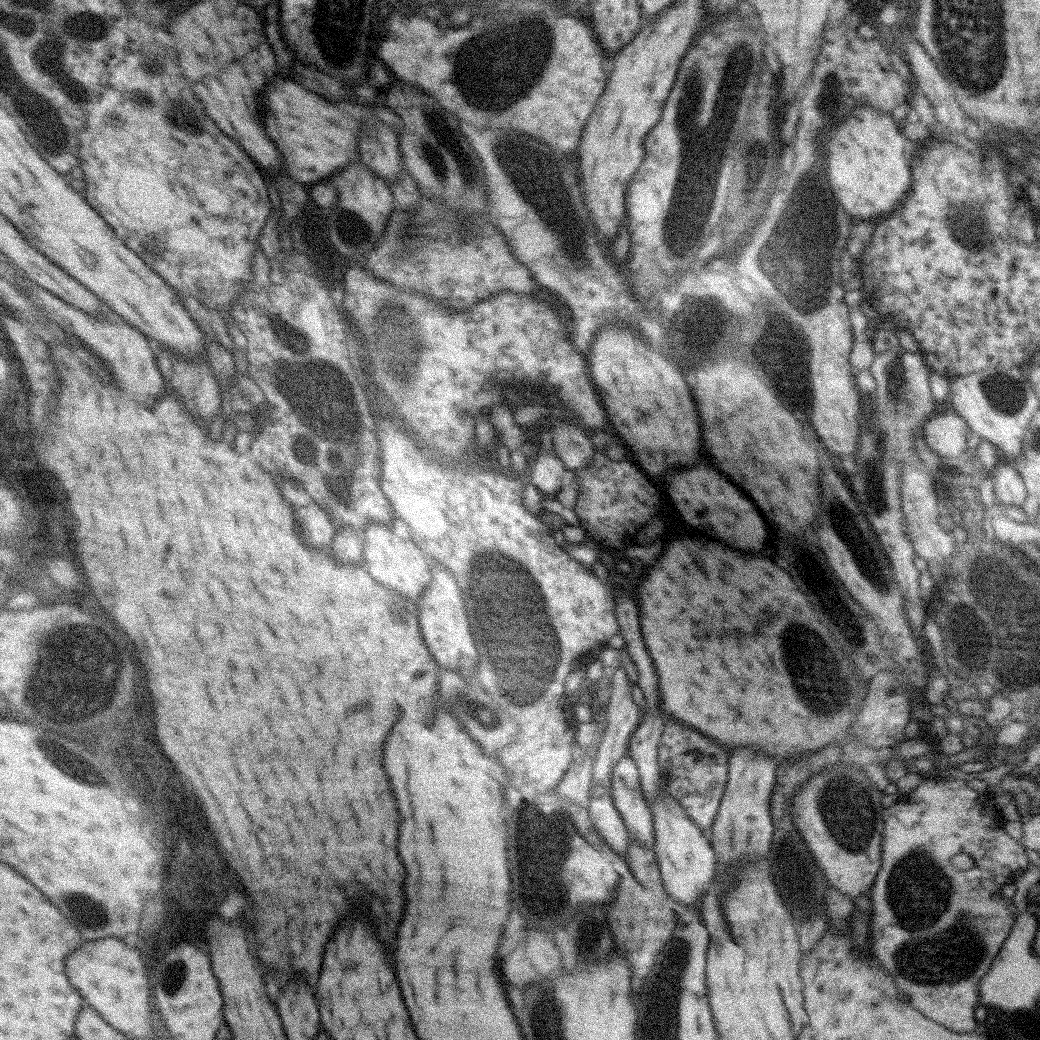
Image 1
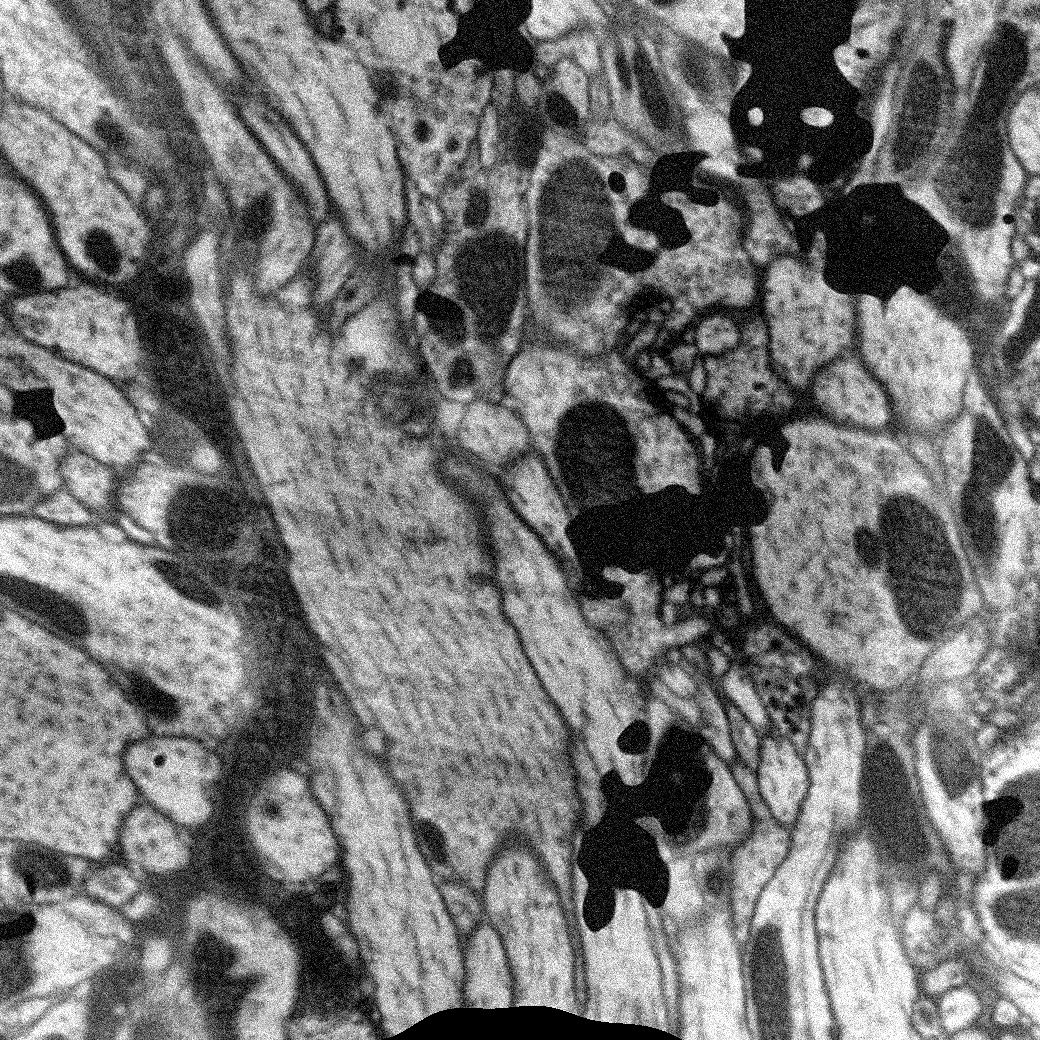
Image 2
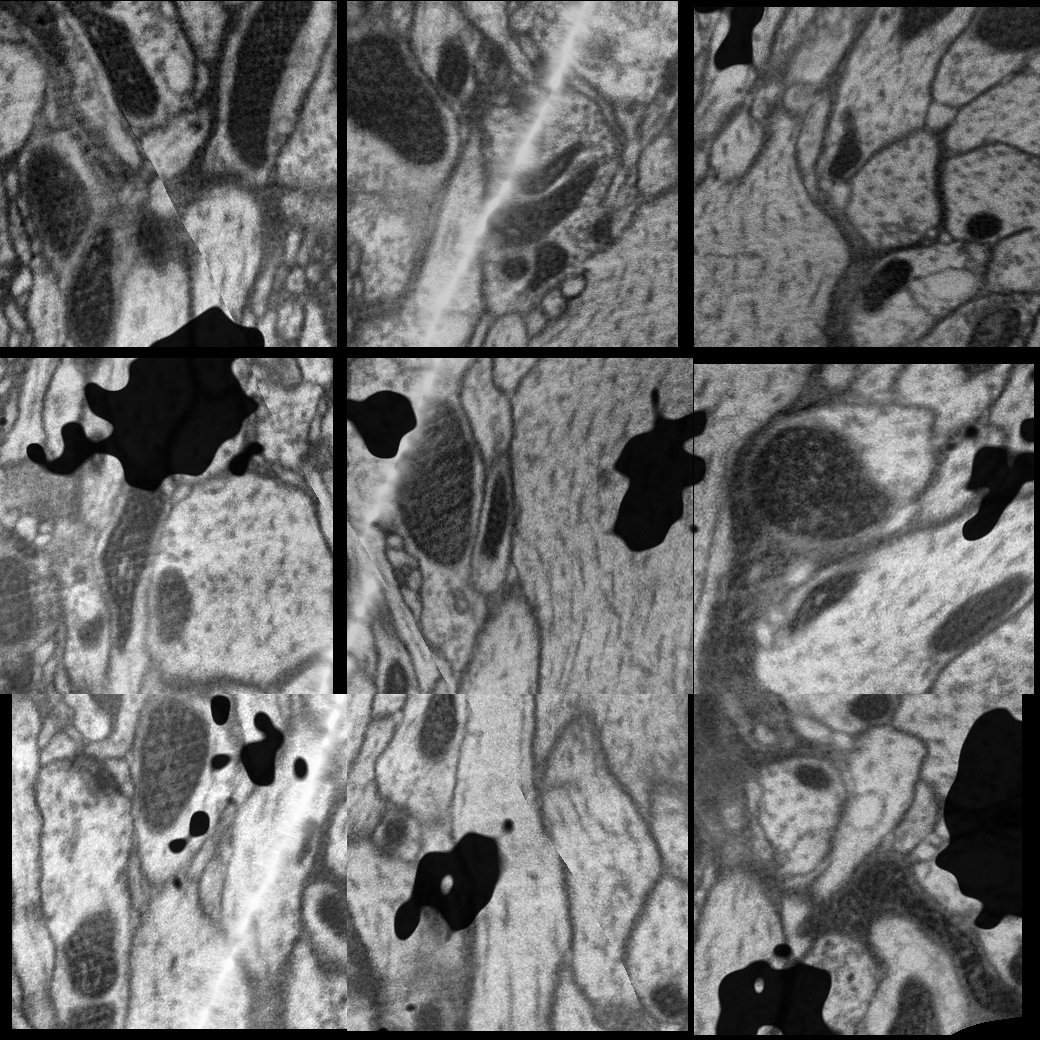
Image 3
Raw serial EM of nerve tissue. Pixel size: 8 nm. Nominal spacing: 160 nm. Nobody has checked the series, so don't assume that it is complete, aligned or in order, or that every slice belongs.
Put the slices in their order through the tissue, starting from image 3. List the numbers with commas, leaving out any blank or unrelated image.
3, 1, 2

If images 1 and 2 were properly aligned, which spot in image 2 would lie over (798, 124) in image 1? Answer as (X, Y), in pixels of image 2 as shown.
(974, 68)

